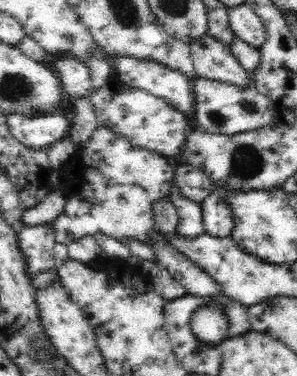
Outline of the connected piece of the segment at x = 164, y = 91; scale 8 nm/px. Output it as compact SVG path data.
M114 55L112 59L112 71L116 73L118 82L125 83L128 86L138 87L158 98L164 98L168 103L172 103L174 108L185 114L186 117L194 122L195 100L193 97L192 78L186 77L186 74L164 66L164 63L147 62L130 56Z

